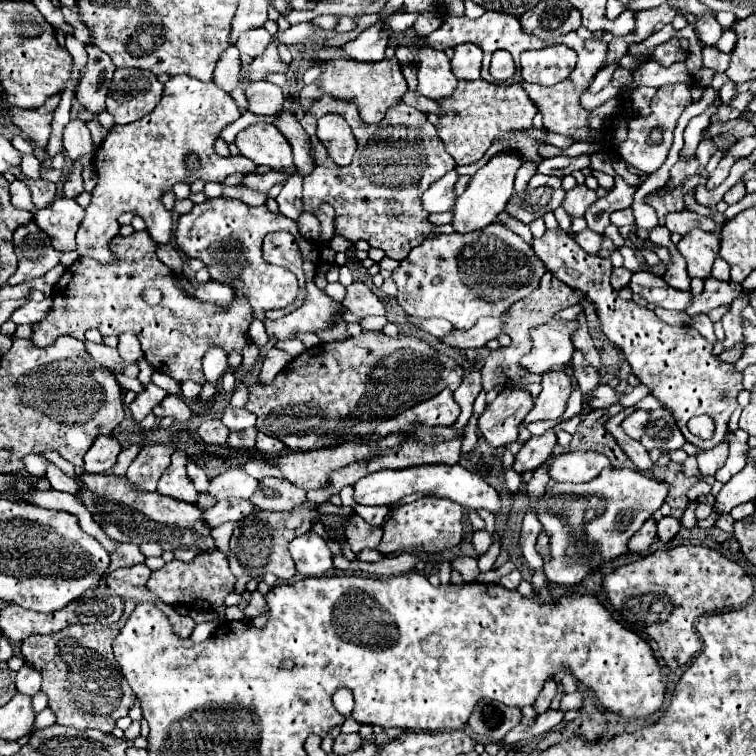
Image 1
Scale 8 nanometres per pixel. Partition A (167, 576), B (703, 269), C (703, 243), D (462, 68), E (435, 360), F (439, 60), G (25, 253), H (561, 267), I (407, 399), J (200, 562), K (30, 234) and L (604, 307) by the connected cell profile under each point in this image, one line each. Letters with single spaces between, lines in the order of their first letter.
A J
B C
D
E I
F
G K
H L

